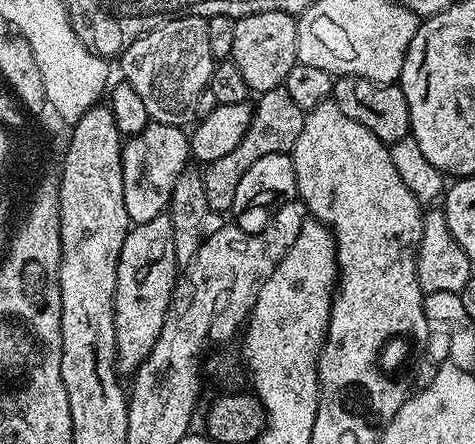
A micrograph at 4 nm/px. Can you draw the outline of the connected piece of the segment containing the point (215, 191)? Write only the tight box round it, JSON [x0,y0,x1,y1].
[202,85,304,211]

